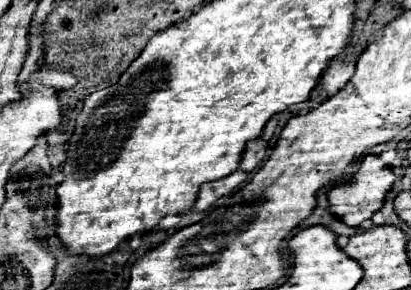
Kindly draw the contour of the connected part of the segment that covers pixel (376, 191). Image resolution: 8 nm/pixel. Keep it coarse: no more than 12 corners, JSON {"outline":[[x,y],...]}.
{"outline":[[367,155],[345,185],[329,189],[331,213],[359,227],[383,207],[395,181]]}

